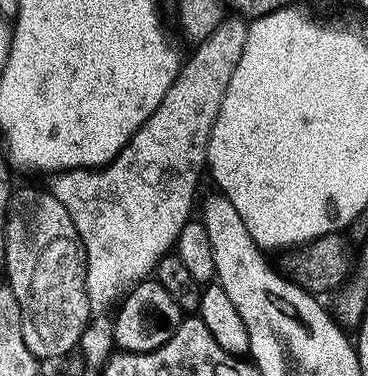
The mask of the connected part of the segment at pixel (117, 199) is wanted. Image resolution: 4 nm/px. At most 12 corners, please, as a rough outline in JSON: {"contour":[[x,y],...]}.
{"contour":[[248,23],[191,48],[116,158],[50,194],[107,316],[193,218]]}

